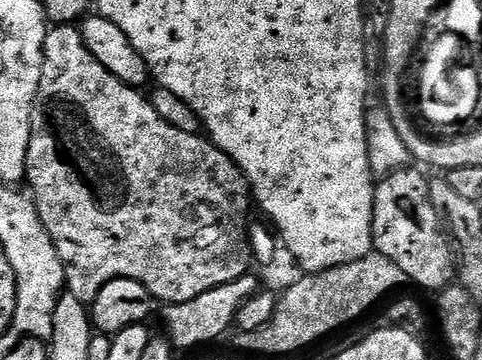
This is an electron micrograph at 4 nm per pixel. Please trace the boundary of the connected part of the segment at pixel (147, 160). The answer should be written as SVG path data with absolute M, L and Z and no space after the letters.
M60 24L52 27L45 38L45 46L43 47L43 65L41 66L41 86L37 90L37 98L35 99L35 105L33 106L33 118L31 119L31 133L29 134L29 158L27 159L26 183L28 185L31 184L29 192L35 201L37 214L41 218L41 222L45 226L49 238L55 243L55 249L63 263L63 278L66 291L71 292L73 298L77 298L85 305L90 306L91 303L95 301L97 294L101 290L101 286L105 286L117 278L133 278L137 282L141 282L141 286L145 286L145 290L149 290L149 294L154 296L156 301L162 302L164 305L189 302L189 298L197 298L197 294L205 294L205 290L213 290L217 286L225 286L237 278L248 275L250 268L247 267L252 267L253 257L251 255L249 219L247 220L247 215L250 214L251 208L253 212L253 197L251 195L251 186L247 183L247 179L243 177L242 170L240 170L240 168L238 168L238 166L217 147L217 145L211 143L206 135L185 134L185 130L177 130L177 126L169 126L169 122L165 122L161 118L161 114L157 114L157 110L151 104L150 99L148 99L140 89L130 88L125 82L113 78L113 74L109 74L109 70L105 70L105 66L101 66L101 62L97 62L97 58L93 58L93 54L89 54L89 46L85 46L83 33L75 24Z

